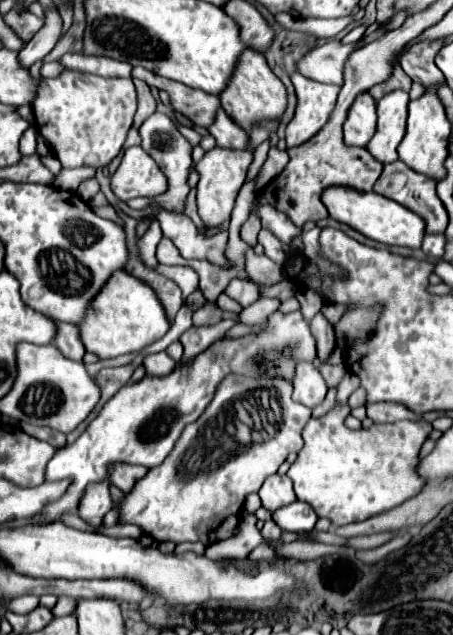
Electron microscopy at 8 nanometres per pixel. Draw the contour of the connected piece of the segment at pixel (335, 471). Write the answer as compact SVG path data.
M346 373L344 379L338 385L338 397L336 401L340 403L340 407L334 407L330 413L326 413L320 419L310 419L302 431L302 439L304 439L304 447L298 453L296 461L290 465L288 469L288 477L294 483L294 493L300 501L308 503L318 517L326 517L332 521L334 527L340 525L348 525L354 521L364 521L372 515L390 511L392 507L398 507L400 503L404 503L406 499L418 495L422 491L422 487L428 483L428 479L418 475L418 463L420 463L420 447L422 443L430 437L432 433L432 423L426 419L420 421L398 421L398 423L390 423L390 425L380 425L374 423L370 429L362 427L358 431L352 431L344 425L344 419L350 413L348 407L348 397L354 393L354 389L360 387L360 379L354 373Z

